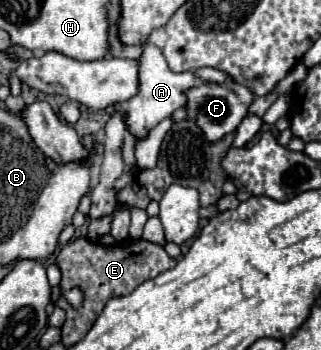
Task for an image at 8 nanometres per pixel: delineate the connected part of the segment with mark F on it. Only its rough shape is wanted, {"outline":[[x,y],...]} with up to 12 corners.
{"outline":[[236,82],[186,92],[186,118],[210,144],[244,120],[252,92]]}

